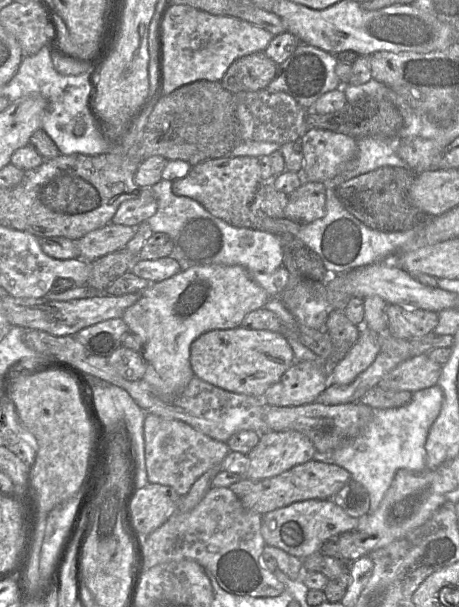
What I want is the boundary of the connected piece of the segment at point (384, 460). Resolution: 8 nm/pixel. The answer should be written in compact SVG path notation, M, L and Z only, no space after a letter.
M436 384L412 392L411 401L404 406L373 409L370 421L358 436L334 450L331 455L317 451L312 460L334 463L346 469L367 490L370 498L368 513L371 513L378 508L399 469L412 472L423 470L426 462L425 443L429 430L441 411L443 399L443 391Z

